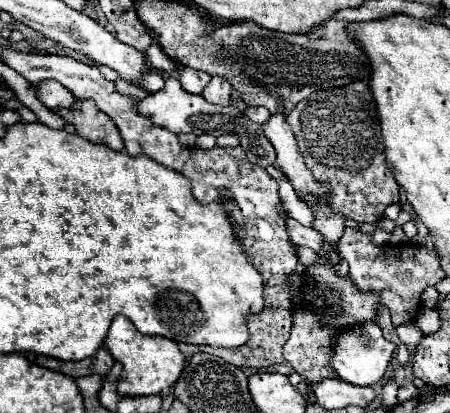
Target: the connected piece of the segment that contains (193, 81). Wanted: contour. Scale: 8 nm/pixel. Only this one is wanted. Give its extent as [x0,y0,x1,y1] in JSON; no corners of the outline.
[179,66,211,94]

